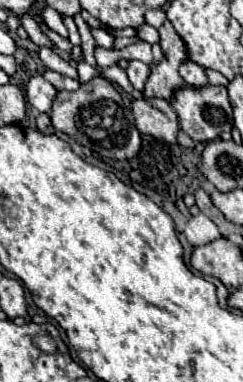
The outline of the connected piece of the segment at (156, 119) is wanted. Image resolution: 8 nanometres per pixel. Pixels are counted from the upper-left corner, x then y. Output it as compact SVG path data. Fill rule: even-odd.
M136 99L132 103L132 113L136 117L136 127L140 133L152 135L164 143L178 143L178 115L172 105L164 99Z

